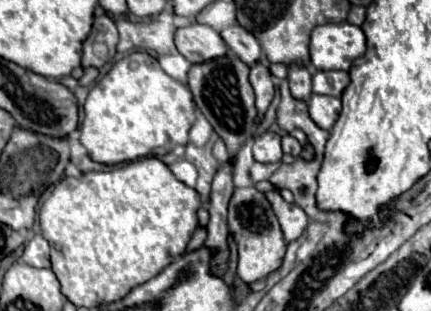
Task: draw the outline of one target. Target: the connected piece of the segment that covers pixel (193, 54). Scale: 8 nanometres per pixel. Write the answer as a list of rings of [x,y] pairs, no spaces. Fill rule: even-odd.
[[[192,25],[176,31],[176,47],[190,63],[206,63],[228,55],[228,45],[208,25]]]

